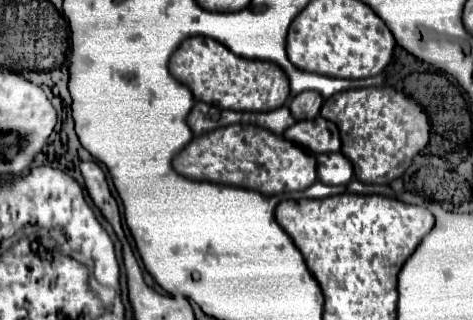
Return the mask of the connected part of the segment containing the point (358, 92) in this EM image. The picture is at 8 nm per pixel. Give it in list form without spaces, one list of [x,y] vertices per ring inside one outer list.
[[[367,87],[343,91],[327,99],[321,117],[333,121],[341,131],[341,153],[353,163],[355,179],[363,183],[389,185],[413,163],[413,157],[429,143],[429,117],[407,95],[393,87]]]

